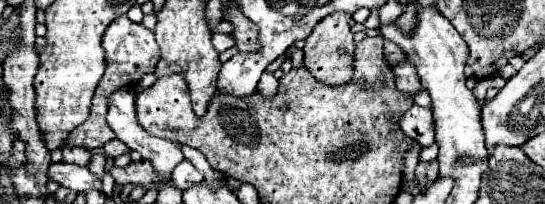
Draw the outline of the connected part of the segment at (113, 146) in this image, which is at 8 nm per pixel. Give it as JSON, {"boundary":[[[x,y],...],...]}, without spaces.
{"boundary":[[[113,139],[113,141],[107,141],[107,143],[103,145],[103,151],[105,151],[107,155],[111,155],[111,157],[119,157],[119,155],[127,153],[129,149],[127,149],[123,143],[119,143],[117,139]]]}

